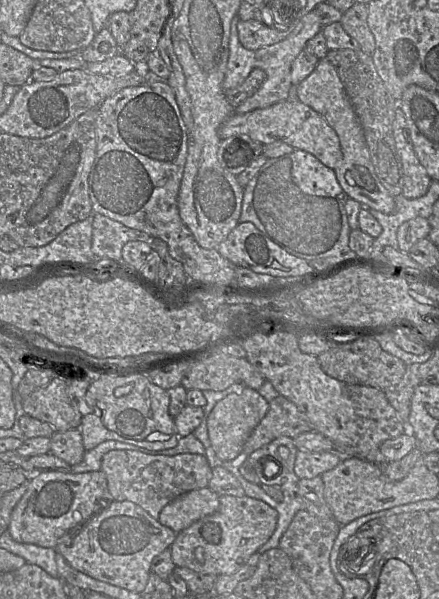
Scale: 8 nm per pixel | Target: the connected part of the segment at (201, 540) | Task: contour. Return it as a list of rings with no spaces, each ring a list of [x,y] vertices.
[[[247,495],[220,496],[218,510],[194,522],[177,533],[170,546],[172,561],[200,574],[232,575],[272,536],[277,526],[278,513],[265,502]]]

